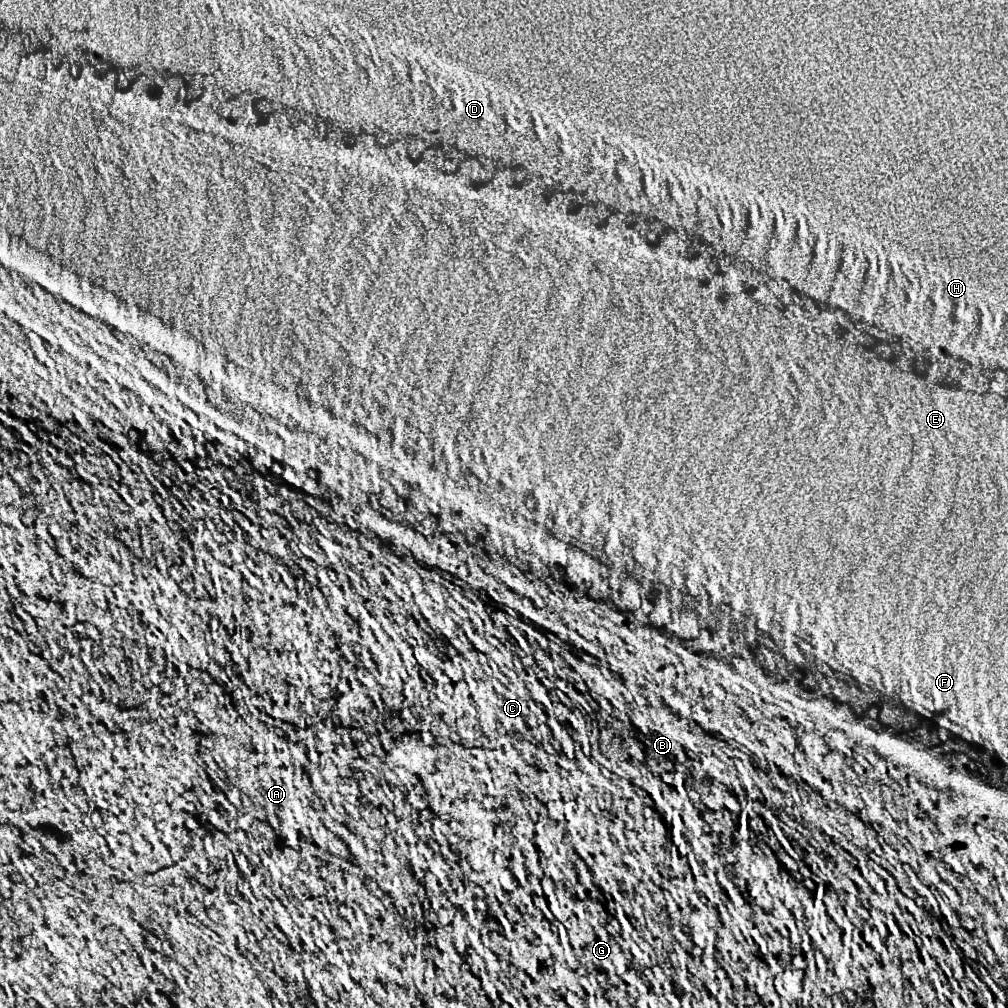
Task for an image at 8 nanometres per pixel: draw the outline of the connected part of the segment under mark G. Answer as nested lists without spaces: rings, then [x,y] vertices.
[[[567,883],[567,891],[575,893],[575,901],[571,907],[571,917],[563,923],[569,935],[569,943],[573,947],[573,957],[577,963],[577,973],[587,975],[591,971],[603,975],[619,975],[627,969],[643,969],[651,963],[651,945],[645,942],[638,930],[629,922],[627,917],[615,919],[607,913],[607,909],[585,895],[585,891],[577,883]]]

